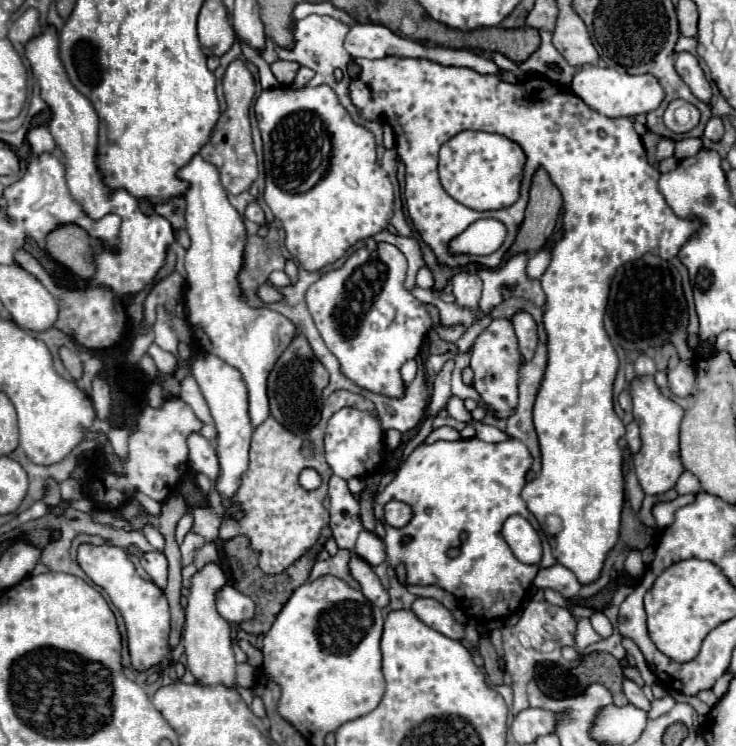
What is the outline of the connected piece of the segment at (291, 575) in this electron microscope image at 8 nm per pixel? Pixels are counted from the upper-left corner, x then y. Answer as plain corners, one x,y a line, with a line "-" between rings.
326,526
326,528
322,530
320,540
312,546
312,550
310,550
308,554
304,554
300,560
296,560
286,572
276,574
276,576
266,574
266,572
260,570
260,566
258,566
258,556
256,556
256,552
252,550
250,540
248,540
246,536
238,536
238,548
234,548
234,540
230,540
230,542
224,544
224,552
230,552
230,564
234,564
234,558
242,560
242,572
238,572
238,568
234,568
234,572
230,572
232,584
234,584
242,594
250,596
250,598
256,602
256,616
254,616
252,620
240,624
240,628
242,628
244,632
254,634
254,636
260,636
260,634
264,634
264,632
270,630
270,624
274,622
274,616
278,616
278,612
282,610
282,604
286,604
286,600
290,598
290,592
294,592
294,588
298,588
300,584
304,584
304,582
308,580
310,570
312,570
312,566
314,566
314,562
316,562
316,554
322,550
322,546
324,546
324,542
326,542
328,538
330,538
330,528

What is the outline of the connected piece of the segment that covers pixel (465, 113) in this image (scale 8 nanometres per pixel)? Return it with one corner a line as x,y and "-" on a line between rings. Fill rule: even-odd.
356,58
354,62
362,70
358,80
350,84
350,96
366,120
384,118
392,126
396,134
398,158
406,164
406,208
414,228
434,250
438,262
448,266
464,266
468,262
476,262
486,268
496,268
514,242
518,224
522,224
534,168
544,166
564,196
564,238
553,246
550,264
540,279
548,302
544,312
544,328
548,332
548,366
534,404
534,428
540,442
542,470
532,482
524,486
522,500
538,522
544,524
548,514
556,514
562,520
562,530
550,536
554,558
558,564
572,570
580,584
592,584
598,580
608,552
618,542
620,512
624,502
622,452
618,448
618,438
624,436
624,424
612,406
612,384
618,370
618,356
604,330
604,310
608,304
610,282
622,264
638,260
646,252
654,252
664,260
672,260
686,244
686,240
700,230
702,222
698,218
680,218
666,204
658,190
660,170
648,164
646,150
630,118
608,118
592,112
564,86
536,76
524,80
522,86
508,84
498,80
498,76
478,76
478,72
470,72
470,68
446,68
442,64
430,64
430,60
414,58
-
462,130
502,134
524,150
524,176
520,184
520,198
514,202
514,206
494,212
478,212
462,206
444,192
438,180
438,150
444,142
-
480,218
498,218
506,226
508,234
504,244
488,256
448,254
450,240

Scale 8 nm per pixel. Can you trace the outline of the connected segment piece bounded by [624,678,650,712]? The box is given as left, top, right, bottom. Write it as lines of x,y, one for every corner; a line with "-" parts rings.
624,678
624,694
626,694
626,698
628,698
628,702
630,702
632,706
636,706
636,708
640,708
640,710
644,710
644,712
650,710
650,700
644,696
642,688
640,688
636,682

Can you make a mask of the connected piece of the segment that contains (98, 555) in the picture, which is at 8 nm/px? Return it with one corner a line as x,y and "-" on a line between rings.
80,544
78,546
78,566
86,572
86,576
106,590
112,604
124,618
126,636
128,636
128,650
130,660
136,670
148,670
164,660
168,654
168,636
170,636
170,612
164,592
150,580
144,580
134,564
130,562
128,554
118,546
92,546

